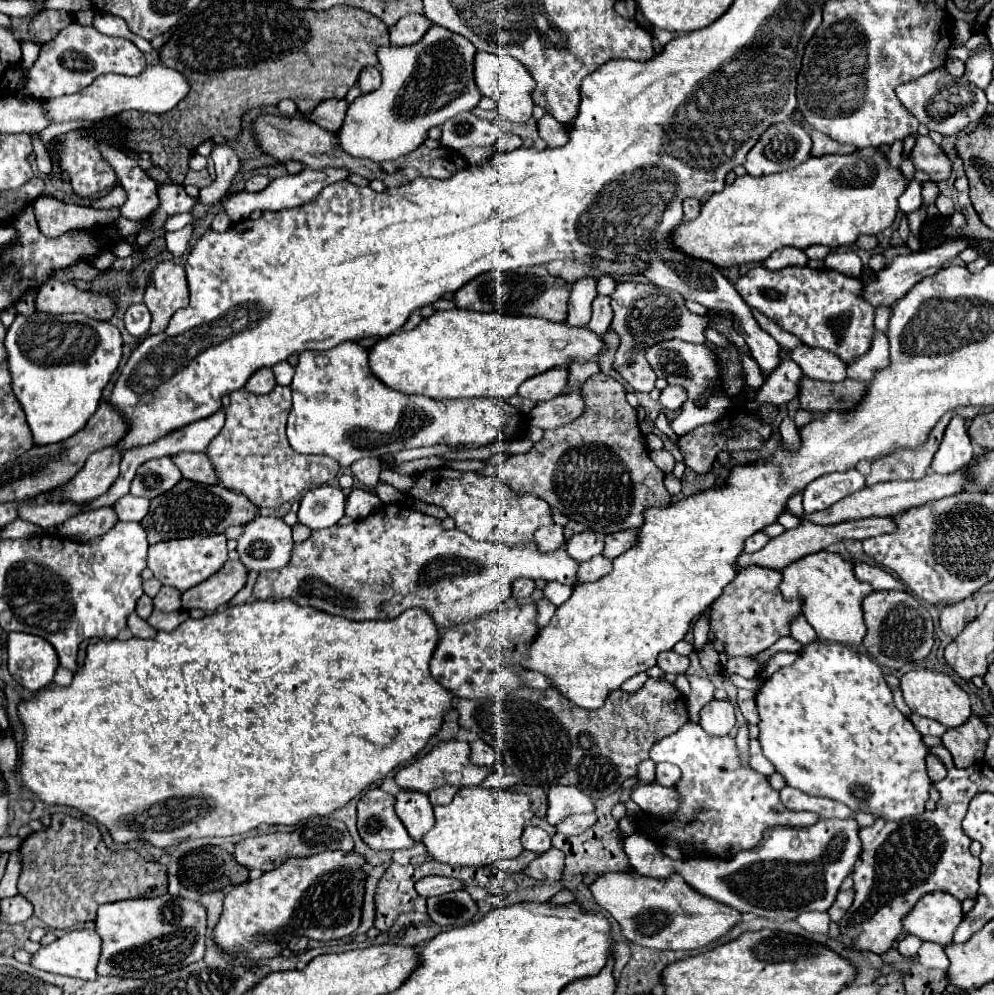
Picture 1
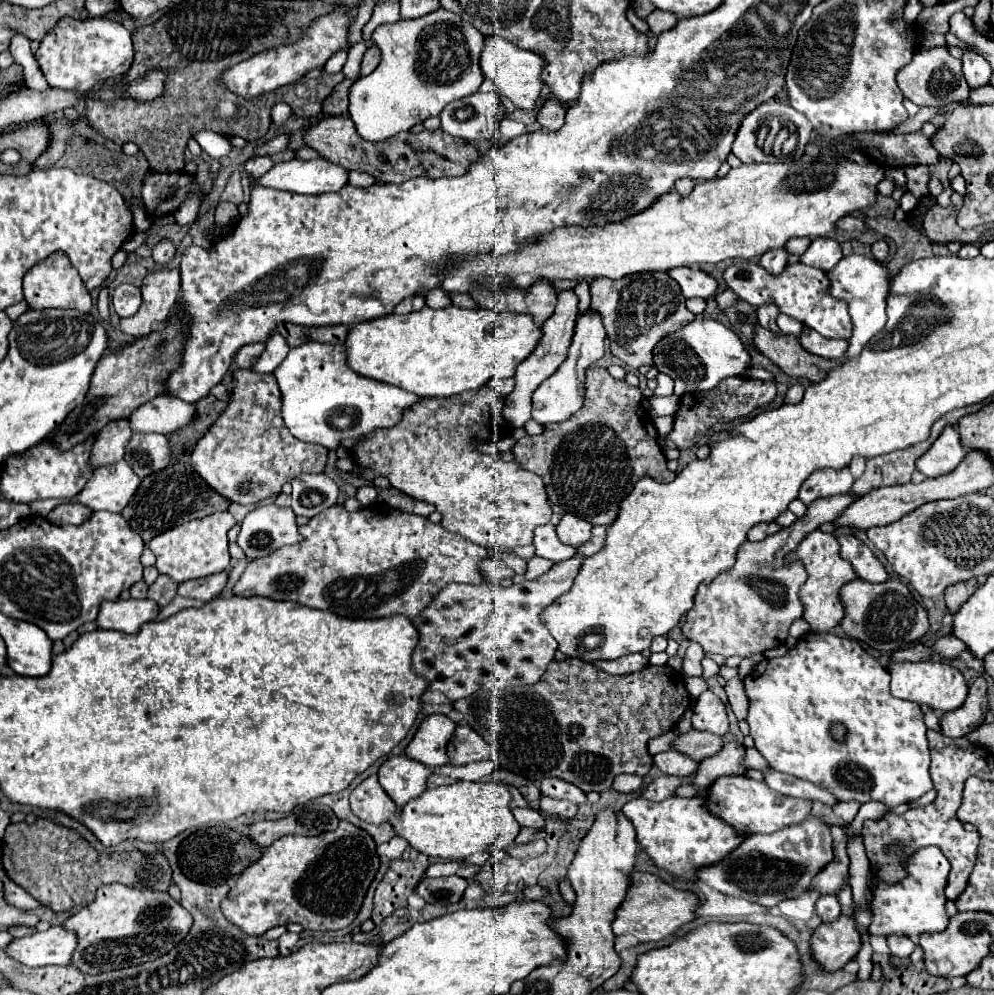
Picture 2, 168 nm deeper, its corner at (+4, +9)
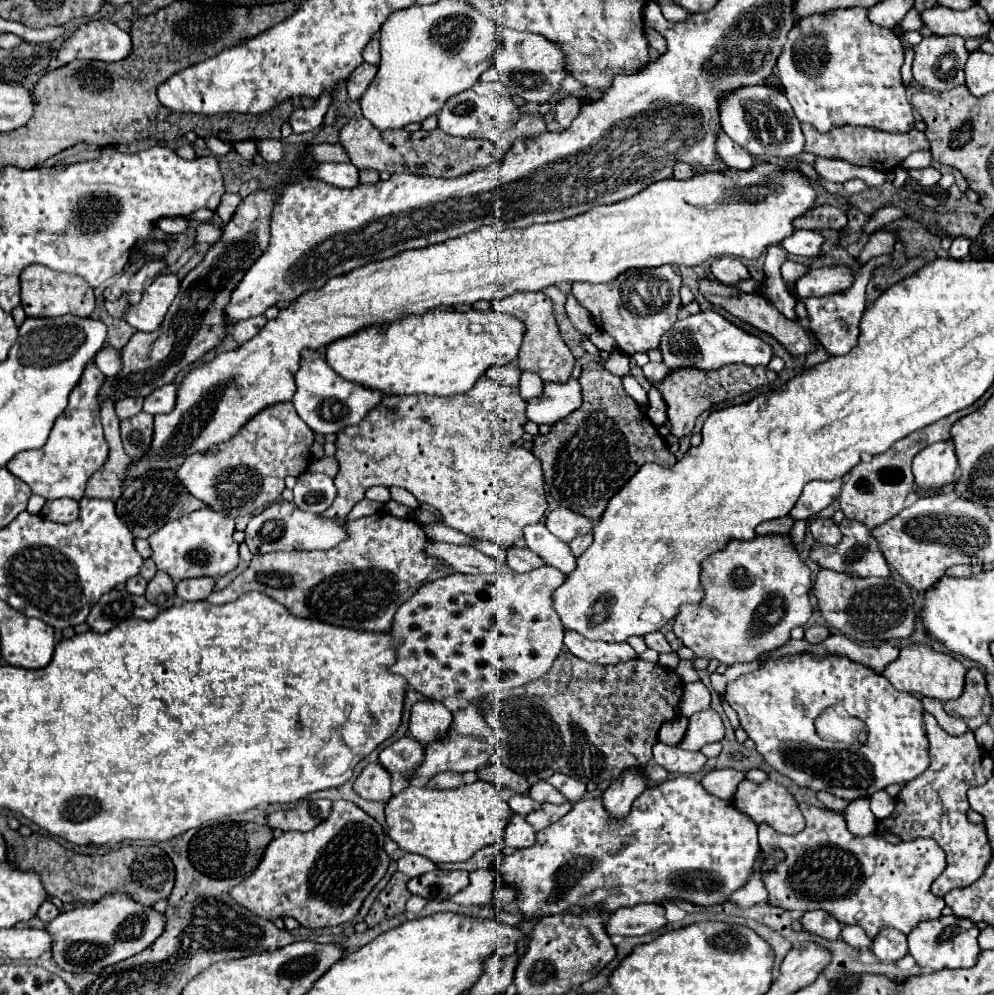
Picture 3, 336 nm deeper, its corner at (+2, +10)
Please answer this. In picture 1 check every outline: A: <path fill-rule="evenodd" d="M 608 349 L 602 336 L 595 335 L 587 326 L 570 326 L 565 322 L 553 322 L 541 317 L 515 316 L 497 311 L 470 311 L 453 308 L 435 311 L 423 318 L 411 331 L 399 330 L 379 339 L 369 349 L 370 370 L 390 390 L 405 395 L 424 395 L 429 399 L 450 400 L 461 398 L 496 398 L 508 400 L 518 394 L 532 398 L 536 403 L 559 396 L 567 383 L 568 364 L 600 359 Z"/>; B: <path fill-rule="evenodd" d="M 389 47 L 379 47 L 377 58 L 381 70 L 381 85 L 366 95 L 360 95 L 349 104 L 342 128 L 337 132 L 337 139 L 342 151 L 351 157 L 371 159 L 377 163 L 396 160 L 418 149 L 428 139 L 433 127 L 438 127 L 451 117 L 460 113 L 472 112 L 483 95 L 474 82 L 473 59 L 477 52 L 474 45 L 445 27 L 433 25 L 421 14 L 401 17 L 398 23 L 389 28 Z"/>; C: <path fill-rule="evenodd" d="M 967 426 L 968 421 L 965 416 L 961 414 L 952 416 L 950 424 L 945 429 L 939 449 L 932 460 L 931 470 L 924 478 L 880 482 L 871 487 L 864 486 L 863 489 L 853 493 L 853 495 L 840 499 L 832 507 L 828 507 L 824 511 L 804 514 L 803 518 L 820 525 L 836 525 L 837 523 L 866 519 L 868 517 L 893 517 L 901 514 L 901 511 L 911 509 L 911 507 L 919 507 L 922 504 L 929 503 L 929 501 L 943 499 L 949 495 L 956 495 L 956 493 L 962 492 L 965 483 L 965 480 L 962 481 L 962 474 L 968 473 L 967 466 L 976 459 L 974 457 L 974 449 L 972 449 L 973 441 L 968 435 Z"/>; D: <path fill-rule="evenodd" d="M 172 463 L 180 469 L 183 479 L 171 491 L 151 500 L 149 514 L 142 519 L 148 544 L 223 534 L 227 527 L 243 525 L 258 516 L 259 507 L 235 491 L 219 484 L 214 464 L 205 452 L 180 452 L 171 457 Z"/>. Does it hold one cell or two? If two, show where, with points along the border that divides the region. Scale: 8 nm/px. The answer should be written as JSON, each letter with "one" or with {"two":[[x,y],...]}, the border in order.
{"A":{"two":[[566,366],[563,364],[531,376],[517,389],[516,393]]},"B":{"two":[[433,25],[420,40],[413,44],[390,46]]},"C":{"two":[[966,468],[963,467],[946,474],[930,471]]},"D":{"two":[[183,479],[186,478],[205,484],[218,484]]}}

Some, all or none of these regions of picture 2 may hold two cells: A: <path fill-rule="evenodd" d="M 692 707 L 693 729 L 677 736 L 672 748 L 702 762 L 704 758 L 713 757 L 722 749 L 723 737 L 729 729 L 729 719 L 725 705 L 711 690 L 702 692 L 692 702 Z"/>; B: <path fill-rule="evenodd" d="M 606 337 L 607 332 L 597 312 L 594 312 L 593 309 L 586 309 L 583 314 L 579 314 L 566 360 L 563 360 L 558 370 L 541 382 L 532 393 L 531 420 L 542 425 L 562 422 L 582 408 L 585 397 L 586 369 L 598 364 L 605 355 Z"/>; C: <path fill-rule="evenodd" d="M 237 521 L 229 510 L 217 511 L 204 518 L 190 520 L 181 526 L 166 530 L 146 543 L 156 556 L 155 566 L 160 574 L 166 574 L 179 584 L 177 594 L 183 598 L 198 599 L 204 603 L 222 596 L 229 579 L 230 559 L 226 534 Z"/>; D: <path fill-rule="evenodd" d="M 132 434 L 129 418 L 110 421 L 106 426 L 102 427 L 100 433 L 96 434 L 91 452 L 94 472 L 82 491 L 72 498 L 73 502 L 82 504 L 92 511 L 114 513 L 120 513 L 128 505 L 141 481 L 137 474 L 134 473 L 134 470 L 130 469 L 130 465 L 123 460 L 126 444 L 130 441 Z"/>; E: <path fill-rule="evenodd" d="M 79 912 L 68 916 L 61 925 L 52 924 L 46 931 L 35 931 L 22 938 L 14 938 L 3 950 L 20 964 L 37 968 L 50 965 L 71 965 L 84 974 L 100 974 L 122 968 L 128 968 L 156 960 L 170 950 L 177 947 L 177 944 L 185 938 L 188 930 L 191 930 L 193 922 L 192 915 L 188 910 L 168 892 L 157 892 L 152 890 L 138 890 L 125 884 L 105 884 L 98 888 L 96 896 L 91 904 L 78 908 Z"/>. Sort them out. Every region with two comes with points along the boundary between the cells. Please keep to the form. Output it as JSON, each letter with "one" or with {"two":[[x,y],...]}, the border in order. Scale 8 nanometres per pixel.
{"A":{"two":[[693,729],[710,731],[722,737]]},"B":"one","C":{"two":[[228,571],[218,571],[209,575],[186,579],[179,585]]},"D":{"two":[[122,459],[100,465],[94,469]]},"E":{"two":[[60,925],[72,931],[76,936],[76,945],[71,953],[71,964]]}}

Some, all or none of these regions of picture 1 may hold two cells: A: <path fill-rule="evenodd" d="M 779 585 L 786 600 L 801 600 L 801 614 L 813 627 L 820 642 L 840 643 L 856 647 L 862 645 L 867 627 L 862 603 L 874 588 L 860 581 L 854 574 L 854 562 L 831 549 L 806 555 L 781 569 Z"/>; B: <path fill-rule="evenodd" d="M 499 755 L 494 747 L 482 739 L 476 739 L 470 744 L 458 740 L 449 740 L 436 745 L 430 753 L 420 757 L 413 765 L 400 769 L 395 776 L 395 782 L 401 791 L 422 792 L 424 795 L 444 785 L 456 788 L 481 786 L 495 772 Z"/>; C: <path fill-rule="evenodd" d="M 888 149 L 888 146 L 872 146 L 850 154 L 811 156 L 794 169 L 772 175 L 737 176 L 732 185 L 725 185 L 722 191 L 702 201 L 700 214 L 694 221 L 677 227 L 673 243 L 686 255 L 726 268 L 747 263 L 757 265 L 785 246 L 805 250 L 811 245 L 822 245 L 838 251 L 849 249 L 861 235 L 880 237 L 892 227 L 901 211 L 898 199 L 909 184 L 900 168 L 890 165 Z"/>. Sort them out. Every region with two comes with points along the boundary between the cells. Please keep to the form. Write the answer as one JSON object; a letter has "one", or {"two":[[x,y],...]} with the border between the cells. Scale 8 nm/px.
{"A":"one","B":{"two":[[469,744],[469,759],[472,762],[483,766],[494,766]]},"C":"one"}

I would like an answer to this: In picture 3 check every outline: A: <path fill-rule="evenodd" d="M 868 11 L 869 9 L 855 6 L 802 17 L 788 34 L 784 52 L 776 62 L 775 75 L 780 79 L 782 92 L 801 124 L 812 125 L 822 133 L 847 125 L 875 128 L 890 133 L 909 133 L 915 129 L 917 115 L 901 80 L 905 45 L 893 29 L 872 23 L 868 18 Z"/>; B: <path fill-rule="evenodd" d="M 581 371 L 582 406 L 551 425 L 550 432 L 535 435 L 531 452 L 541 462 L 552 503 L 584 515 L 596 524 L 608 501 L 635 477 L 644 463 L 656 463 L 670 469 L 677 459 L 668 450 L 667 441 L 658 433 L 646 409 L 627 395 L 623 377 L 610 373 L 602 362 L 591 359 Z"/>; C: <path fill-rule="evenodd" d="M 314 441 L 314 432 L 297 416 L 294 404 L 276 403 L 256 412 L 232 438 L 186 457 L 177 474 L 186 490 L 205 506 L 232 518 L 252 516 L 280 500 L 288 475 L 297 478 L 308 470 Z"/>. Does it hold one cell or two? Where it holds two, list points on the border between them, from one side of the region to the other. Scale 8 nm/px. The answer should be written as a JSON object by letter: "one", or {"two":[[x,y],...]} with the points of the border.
{"A":"one","B":"one","C":"one"}

